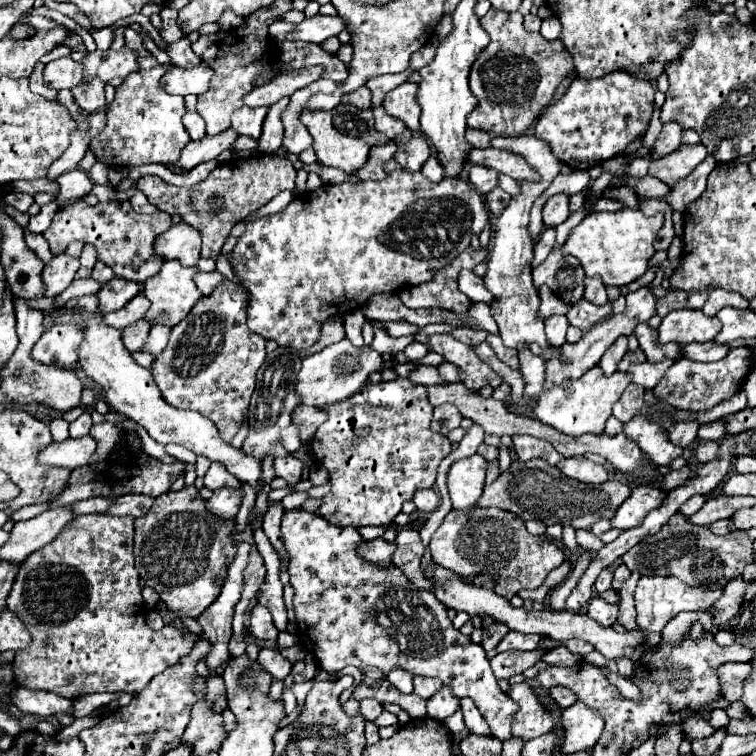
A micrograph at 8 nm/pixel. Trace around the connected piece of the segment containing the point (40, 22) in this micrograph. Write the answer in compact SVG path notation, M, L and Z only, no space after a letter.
M27 15L23 16L20 21L21 24L27 24L31 27L35 28L36 30L39 29L52 29L53 27L57 27L60 24L58 24L56 21L52 19L48 19L42 16L38 15Z

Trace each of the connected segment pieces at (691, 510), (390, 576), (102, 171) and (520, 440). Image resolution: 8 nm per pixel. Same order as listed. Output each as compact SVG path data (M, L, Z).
M693 495L689 501L683 503L681 513L683 513L685 517L691 517L691 515L695 515L695 513L703 507L703 503L705 503L705 497L703 497L703 495Z
M295 509L285 511L281 521L281 535L283 545L289 553L287 571L291 575L291 587L295 589L293 605L295 605L295 621L299 625L299 637L303 641L301 645L305 647L305 651L315 655L317 663L325 671L341 671L347 665L353 665L357 669L377 667L387 675L393 667L401 667L413 675L439 677L445 685L453 689L453 695L471 697L475 701L481 715L489 723L493 737L501 741L513 737L511 725L513 715L517 715L517 705L513 703L513 699L509 699L507 693L499 689L497 679L491 673L485 649L481 645L475 645L469 637L465 637L461 631L453 627L453 623L447 619L447 609L441 607L441 603L437 603L435 595L411 585L409 579L395 565L391 565L389 569L379 569L377 565L359 559L355 547L363 539L355 527L335 527L329 525L317 513Z
M95 161L95 165L87 171L87 175L91 177L91 181L99 183L99 185L107 183L107 173L109 173L109 167L105 163L101 163L101 161Z
M517 435L513 437L513 447L517 451L517 457L521 461L529 461L533 457L543 457L549 465L555 465L563 459L561 453L557 453L547 441L539 441L537 437L531 437L531 435Z

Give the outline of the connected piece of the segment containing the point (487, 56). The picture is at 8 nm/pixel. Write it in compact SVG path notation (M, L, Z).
M489 9L487 15L481 17L481 25L489 33L491 43L487 45L487 49L483 49L479 53L479 57L475 59L475 63L471 67L469 87L471 87L471 93L477 97L479 105L467 117L467 125L473 129L481 129L487 133L505 135L505 137L521 135L523 131L527 131L531 127L531 123L539 117L539 113L547 105L553 103L555 89L563 83L563 79L567 79L567 73L575 69L573 55L569 55L569 51L565 51L565 47L559 39L547 41L539 33L525 31L521 13L505 13L505 11Z

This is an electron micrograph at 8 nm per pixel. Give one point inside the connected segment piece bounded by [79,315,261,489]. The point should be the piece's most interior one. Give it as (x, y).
(130, 389)

